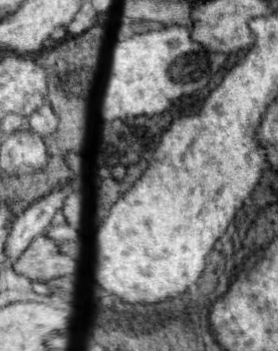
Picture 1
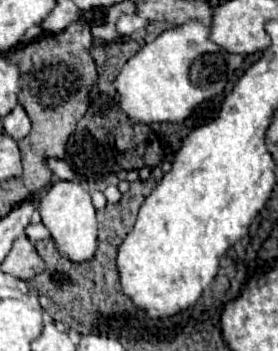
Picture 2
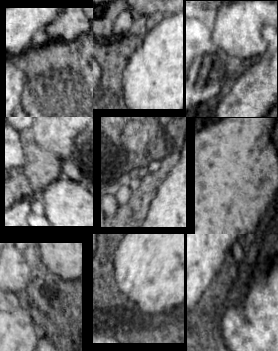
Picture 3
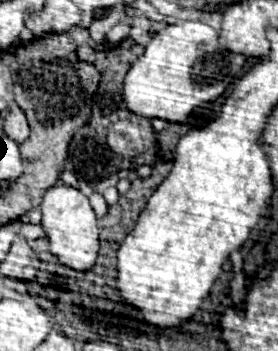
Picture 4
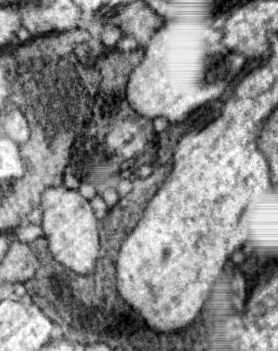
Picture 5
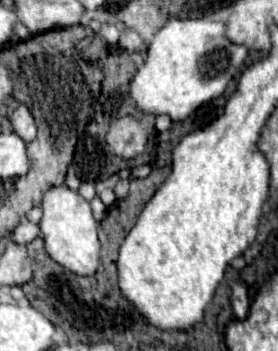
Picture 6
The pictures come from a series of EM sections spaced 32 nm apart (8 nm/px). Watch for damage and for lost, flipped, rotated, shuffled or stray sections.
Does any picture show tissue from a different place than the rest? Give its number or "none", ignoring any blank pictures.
none

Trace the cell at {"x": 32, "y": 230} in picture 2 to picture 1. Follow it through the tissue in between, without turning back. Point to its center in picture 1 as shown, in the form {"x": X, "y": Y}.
{"x": 60, "y": 234}

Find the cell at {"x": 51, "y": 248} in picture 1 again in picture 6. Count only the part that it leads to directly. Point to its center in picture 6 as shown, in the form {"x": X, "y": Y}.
{"x": 14, "y": 269}

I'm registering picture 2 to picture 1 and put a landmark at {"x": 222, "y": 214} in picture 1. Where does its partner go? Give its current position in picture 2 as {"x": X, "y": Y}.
{"x": 235, "y": 219}

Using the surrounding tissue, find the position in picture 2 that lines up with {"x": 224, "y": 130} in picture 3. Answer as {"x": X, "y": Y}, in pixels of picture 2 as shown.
{"x": 217, "y": 132}

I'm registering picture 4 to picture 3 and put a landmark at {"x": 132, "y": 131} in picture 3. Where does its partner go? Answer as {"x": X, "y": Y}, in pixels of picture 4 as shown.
{"x": 120, "y": 133}

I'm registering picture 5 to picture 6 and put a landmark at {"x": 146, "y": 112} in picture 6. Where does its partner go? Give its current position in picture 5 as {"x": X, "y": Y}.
{"x": 144, "y": 114}

